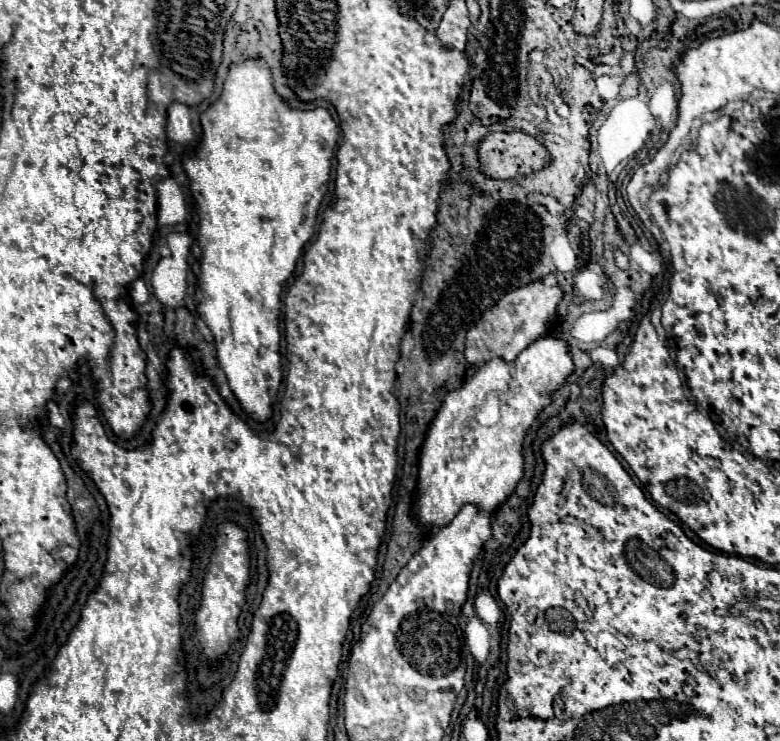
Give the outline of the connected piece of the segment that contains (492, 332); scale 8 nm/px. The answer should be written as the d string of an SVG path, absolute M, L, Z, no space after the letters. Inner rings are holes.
M541 281L531 283L529 287L519 287L505 293L493 307L485 309L479 321L469 329L465 339L465 361L467 375L473 375L479 365L491 361L495 357L503 361L513 361L523 349L527 349L533 341L537 341L543 333L547 333L549 319L555 313L557 303L561 301L561 289L557 285L547 287Z

